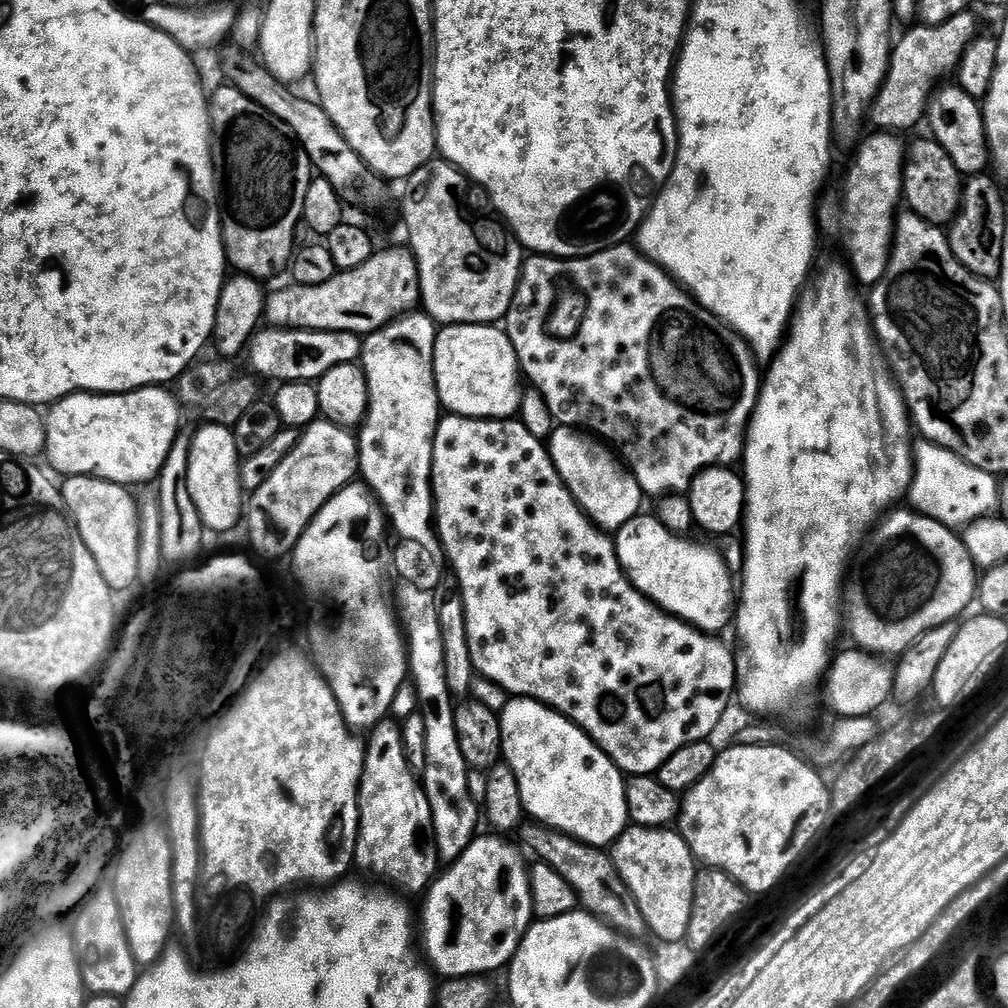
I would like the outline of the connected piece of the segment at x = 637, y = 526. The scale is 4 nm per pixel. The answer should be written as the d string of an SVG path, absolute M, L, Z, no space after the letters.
M641 514L635 516L626 526L622 526L614 534L616 553L620 565L628 573L628 581L632 583L642 595L648 597L653 604L663 608L670 616L691 624L693 628L709 634L720 634L724 627L731 625L734 620L734 584L728 573L728 564L712 548L704 544L695 544L688 540L687 535L671 532L655 515Z

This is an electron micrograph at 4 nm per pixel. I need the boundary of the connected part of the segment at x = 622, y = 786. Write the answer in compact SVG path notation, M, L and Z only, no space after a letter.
M509 699L508 705L498 715L502 726L502 760L510 766L510 770L514 770L523 811L535 823L565 832L591 848L607 849L615 845L616 839L630 824L626 806L626 776L618 765L573 720L537 700Z

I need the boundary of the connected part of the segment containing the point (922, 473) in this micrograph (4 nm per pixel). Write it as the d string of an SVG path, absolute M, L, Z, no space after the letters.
M920 438L914 444L912 487L908 490L906 500L920 515L929 516L947 528L962 530L970 522L997 511L1000 485L993 473L970 466L970 462L958 454Z

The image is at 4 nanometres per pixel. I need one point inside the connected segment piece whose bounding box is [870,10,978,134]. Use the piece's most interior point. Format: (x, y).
(922, 57)

